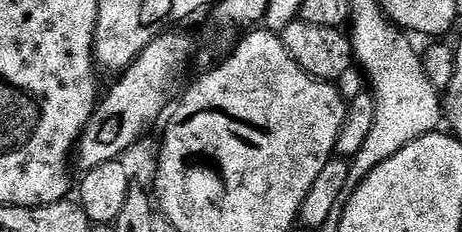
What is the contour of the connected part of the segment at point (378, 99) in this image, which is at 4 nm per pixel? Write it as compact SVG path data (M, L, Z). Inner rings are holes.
M384 17L378 18L361 18L357 22L357 38L355 34L355 45L353 47L353 56L358 67L365 69L365 74L369 77L372 87L373 107L375 108L375 124L371 128L371 136L367 136L363 148L352 158L349 171L347 172L347 184L341 190L335 203L335 215L340 216L345 213L345 205L351 200L353 191L363 184L365 177L379 164L391 160L395 152L407 148L415 140L419 140L424 134L434 133L437 126L443 122L443 98L438 90L433 87L431 80L427 80L427 72L423 72L421 63L421 54L413 51L413 46L408 42L402 31L396 25L390 24Z

